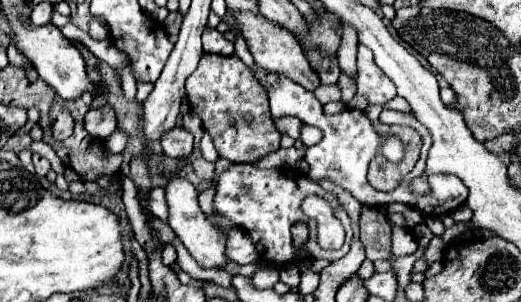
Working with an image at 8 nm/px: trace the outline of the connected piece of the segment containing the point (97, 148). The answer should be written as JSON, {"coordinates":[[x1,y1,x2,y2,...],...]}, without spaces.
{"coordinates":[[83,95,77,103,71,103,71,105,67,103,66,107,69,109,73,119,75,119,75,131,73,131,73,135,71,135,67,141,57,141,55,137,51,137,51,133,49,133,47,129,43,129,43,131,45,131,43,141,49,143,49,145,55,149,55,153,59,155,59,159,63,161,65,167,75,169,79,175,85,177,85,181,95,181,95,177,99,177,99,175,113,175,113,173,117,173,117,171,119,171,119,165,121,165,121,155,111,155,111,153,107,153,105,147,103,147,103,143,97,141,97,139,93,139,93,137,83,129,83,117,85,117,85,113,87,113,89,107,91,107,91,95]]}

